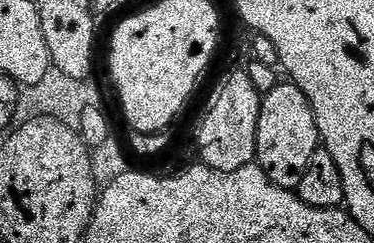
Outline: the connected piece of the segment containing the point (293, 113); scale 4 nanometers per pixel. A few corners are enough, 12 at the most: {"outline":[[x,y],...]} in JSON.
{"outline":[[278,81],[261,100],[256,165],[296,191],[319,135],[307,96]]}

